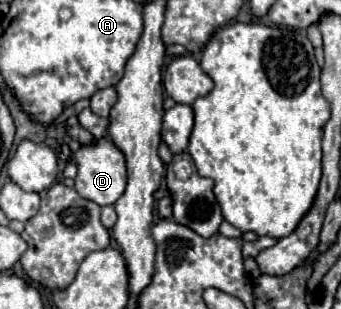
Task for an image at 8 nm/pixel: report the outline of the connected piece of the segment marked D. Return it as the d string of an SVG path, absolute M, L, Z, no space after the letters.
M101 138L91 146L81 146L75 152L75 162L77 162L77 178L75 178L75 190L79 196L99 204L99 206L109 206L115 204L115 200L123 194L125 184L127 184L127 174L125 174L125 158L119 152L119 148L109 140Z

